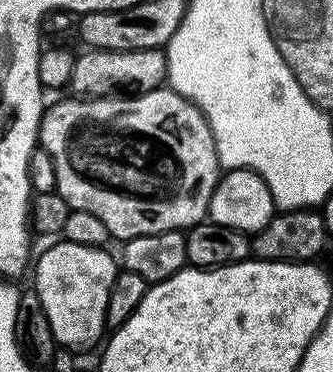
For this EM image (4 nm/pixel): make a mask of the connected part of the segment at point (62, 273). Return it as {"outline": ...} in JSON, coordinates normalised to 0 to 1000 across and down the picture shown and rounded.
{"outline":[[[192,642],[183,645],[186,653],[174,653],[150,667],[144,667],[120,691],[108,712],[108,766],[102,766],[102,785],[114,790],[117,809],[126,815],[129,833],[138,836],[138,852],[144,866],[150,866],[156,906],[165,911],[168,922],[177,930],[192,933],[222,933],[228,927],[252,927],[276,917],[297,911],[309,884],[318,884],[321,871],[321,836],[324,836],[324,809],[342,782],[345,761],[351,758],[348,747],[348,712],[354,723],[354,707],[345,696],[345,688],[336,688],[318,675],[321,667],[285,659],[252,659],[228,656],[219,648]]]}

